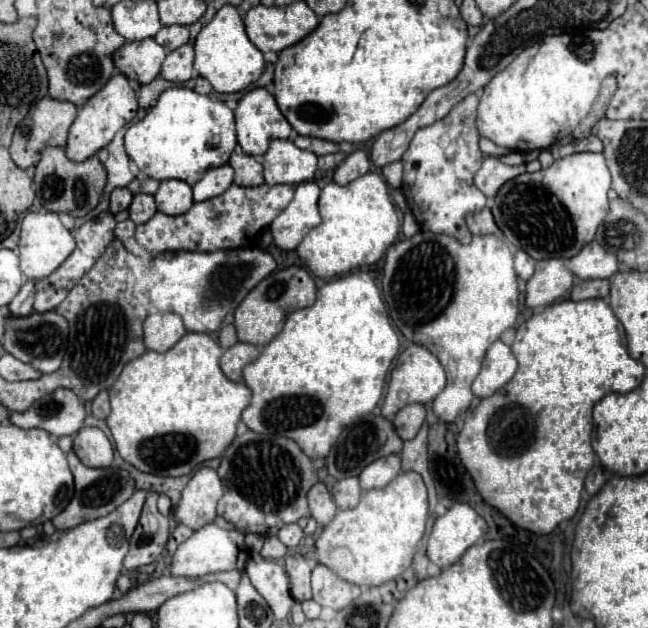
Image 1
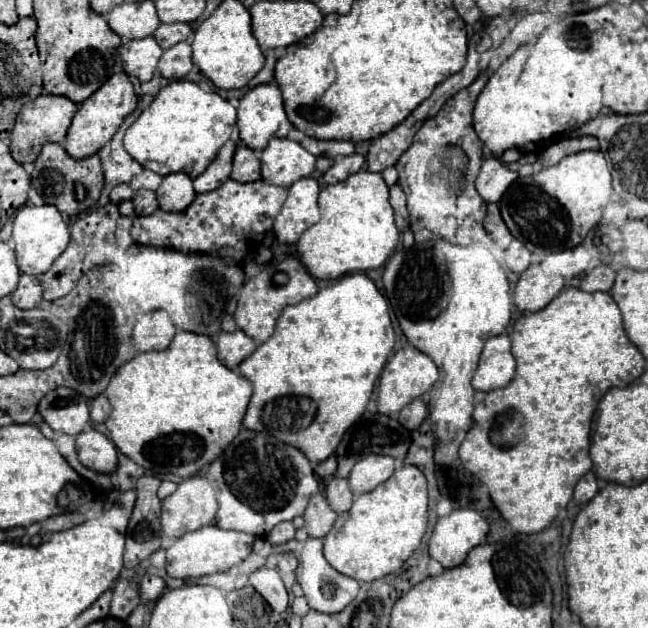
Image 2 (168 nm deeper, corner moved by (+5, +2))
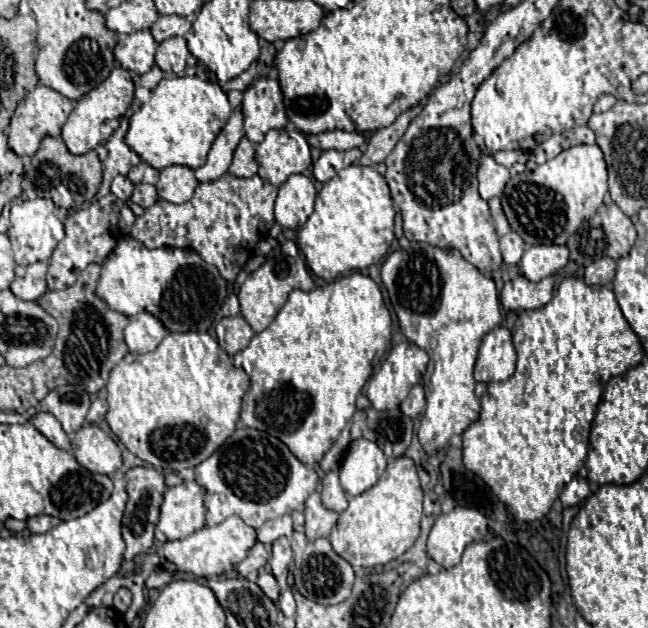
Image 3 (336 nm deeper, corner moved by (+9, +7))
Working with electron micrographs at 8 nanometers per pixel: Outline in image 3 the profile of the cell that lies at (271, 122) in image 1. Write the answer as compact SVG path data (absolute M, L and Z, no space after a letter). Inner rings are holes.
M259 78L247 86L241 102L241 112L245 120L245 136L253 144L259 144L267 130L285 128L287 116L279 82L273 78Z

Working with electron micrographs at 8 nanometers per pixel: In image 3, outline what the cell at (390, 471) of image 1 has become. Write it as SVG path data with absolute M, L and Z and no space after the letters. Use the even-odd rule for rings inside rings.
M355 440L349 446L339 470L343 490L351 496L365 492L379 480L385 470L385 464L387 458L381 448L377 448L377 444L369 440Z

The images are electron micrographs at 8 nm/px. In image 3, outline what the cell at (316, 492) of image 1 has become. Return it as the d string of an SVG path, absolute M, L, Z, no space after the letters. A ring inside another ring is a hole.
M313 492L305 502L305 534L309 540L317 540L321 536L329 536L331 528L335 526L339 514L325 508L321 496Z

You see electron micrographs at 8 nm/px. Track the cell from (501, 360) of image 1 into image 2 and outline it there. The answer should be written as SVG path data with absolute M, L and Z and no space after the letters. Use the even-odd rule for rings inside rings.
M505 335L489 337L479 359L479 367L473 375L473 387L489 391L505 387L515 375L515 361L509 351L511 341Z

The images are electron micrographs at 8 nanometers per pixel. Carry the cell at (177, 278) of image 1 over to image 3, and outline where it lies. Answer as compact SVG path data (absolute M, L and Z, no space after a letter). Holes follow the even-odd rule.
M125 236L117 242L117 250L113 250L107 260L103 262L103 270L97 282L97 296L103 298L109 308L133 316L137 312L151 312L157 316L167 330L171 332L187 332L187 330L197 330L197 332L207 332L217 318L217 312L221 310L221 304L227 298L227 280L213 268L213 264L207 264L197 256L197 252L189 248L145 248L139 240L133 240L131 236Z

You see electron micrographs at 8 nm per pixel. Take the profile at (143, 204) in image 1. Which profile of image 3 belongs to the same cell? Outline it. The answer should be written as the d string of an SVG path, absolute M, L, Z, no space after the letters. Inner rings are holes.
M137 184L135 190L133 190L131 200L135 204L139 204L141 208L149 208L149 206L153 206L157 202L157 190L151 184Z

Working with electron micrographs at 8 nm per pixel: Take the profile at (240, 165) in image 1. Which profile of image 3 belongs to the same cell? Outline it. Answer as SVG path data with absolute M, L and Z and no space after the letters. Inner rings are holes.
M241 138L239 146L235 148L233 162L229 166L229 172L235 176L255 176L257 174L257 162L255 162L255 146L247 140Z

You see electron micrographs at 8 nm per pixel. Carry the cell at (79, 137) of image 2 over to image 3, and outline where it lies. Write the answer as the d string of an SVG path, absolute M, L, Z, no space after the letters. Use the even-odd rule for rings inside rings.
M113 68L109 78L85 94L81 100L75 102L73 112L69 114L63 126L63 142L71 154L85 154L93 150L97 144L105 142L119 126L119 118L125 114L133 100L133 82L131 74L125 68Z

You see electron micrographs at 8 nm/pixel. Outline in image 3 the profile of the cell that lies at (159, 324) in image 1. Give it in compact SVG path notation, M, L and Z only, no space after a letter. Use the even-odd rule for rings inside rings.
M139 312L137 316L129 316L125 342L133 354L145 354L155 350L165 336L167 328L151 312Z

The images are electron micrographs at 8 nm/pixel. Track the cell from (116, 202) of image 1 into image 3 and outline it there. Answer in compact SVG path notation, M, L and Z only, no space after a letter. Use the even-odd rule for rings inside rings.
M117 176L117 178L111 182L111 192L113 192L119 200L129 200L129 198L131 198L131 192L133 192L133 184L129 182L127 176Z

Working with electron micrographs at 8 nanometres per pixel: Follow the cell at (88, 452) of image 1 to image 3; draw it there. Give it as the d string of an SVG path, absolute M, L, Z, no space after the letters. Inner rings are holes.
M85 424L73 440L73 456L89 472L113 474L121 468L121 450L115 440L95 424Z

